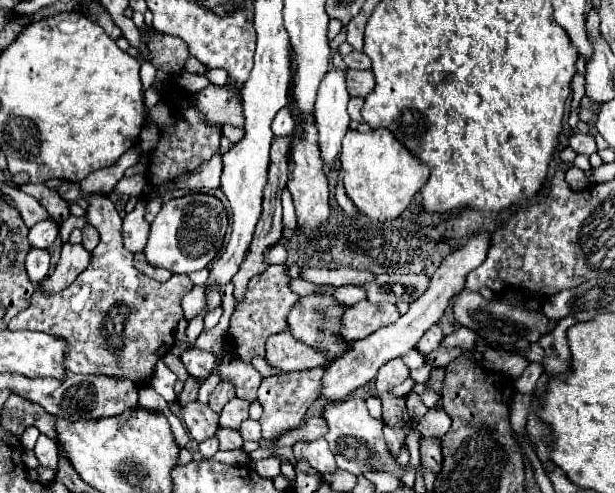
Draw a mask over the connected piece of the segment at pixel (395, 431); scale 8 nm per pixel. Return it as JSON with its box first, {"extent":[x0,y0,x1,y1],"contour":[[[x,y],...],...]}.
{"extent":[383,425,405,455],"contour":[[[385,425],[383,433],[391,454],[397,455],[401,450],[402,445],[404,445],[405,440],[402,428]]]}

